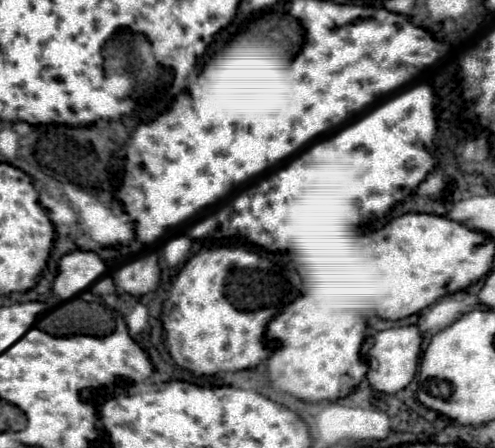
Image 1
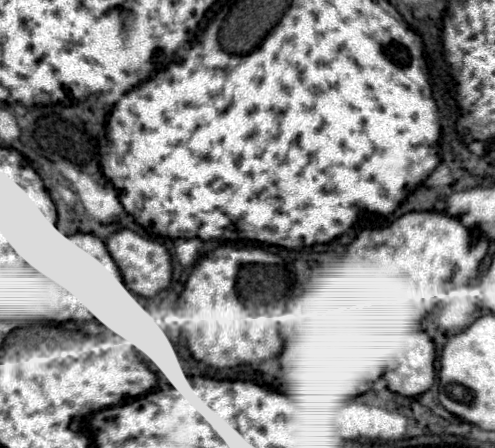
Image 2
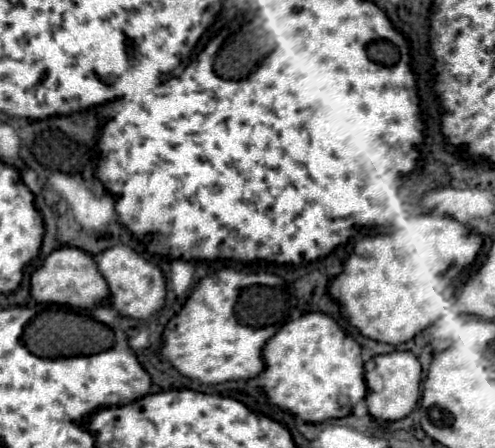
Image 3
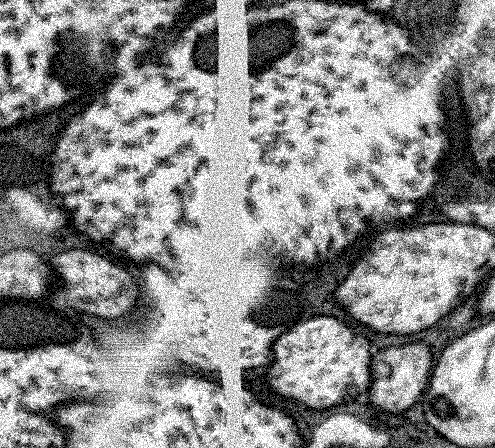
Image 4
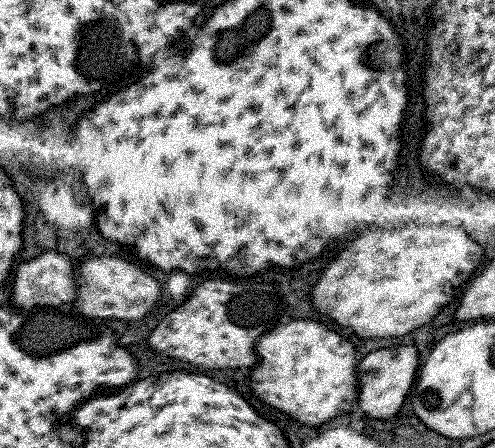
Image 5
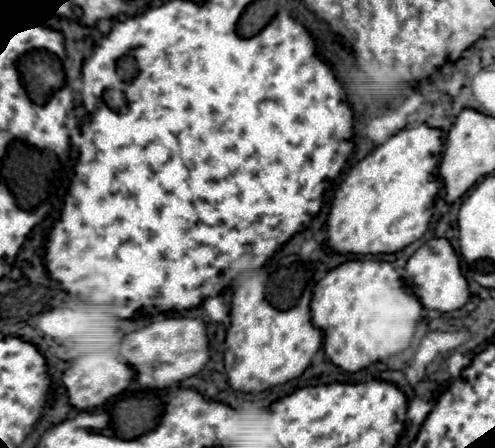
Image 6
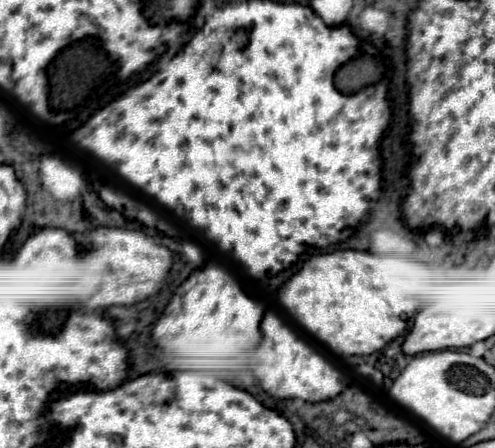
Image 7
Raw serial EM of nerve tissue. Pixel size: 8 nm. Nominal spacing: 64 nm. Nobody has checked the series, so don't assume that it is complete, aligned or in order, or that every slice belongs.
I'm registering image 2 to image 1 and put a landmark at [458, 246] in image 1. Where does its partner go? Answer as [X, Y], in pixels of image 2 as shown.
[457, 246]

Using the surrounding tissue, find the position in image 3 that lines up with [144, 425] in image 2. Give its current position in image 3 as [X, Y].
[143, 428]

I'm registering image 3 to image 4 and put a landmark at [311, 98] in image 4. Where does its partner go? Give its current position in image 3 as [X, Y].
[295, 95]

